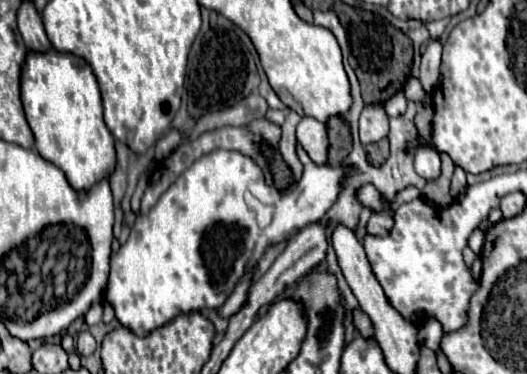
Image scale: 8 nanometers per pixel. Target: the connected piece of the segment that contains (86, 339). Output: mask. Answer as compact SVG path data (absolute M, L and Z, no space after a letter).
M79 332L79 336L77 336L77 354L79 356L91 356L95 352L95 348L97 348L95 338L89 332Z

